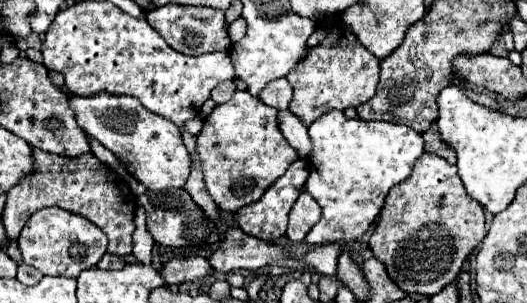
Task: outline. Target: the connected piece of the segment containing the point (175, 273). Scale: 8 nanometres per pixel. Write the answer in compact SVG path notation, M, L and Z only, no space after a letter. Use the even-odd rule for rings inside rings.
M176 257L168 261L162 269L166 285L180 285L184 281L196 281L212 275L214 271L208 265L206 257Z

